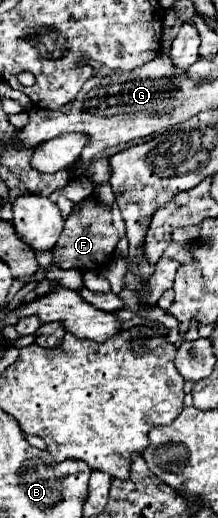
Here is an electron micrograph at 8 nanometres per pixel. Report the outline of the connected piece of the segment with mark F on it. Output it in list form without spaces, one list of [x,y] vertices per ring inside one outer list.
[[[94,195],[86,197],[82,203],[74,205],[72,213],[66,219],[66,227],[60,235],[60,241],[54,249],[54,265],[60,269],[96,269],[102,265],[102,257],[110,259],[120,241],[118,229],[112,225],[110,205],[98,203]]]

